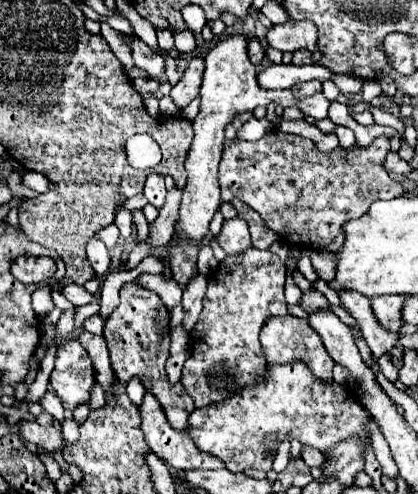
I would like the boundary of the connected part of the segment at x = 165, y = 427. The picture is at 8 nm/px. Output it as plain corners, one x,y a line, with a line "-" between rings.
147,393
147,395
143,397
143,405
141,405
139,409
141,409
141,419
143,419
141,429
143,429
143,435
145,435
145,441
147,441
149,449
151,449
163,463
167,463
167,465
171,465
171,467
225,469
225,467
223,467
223,461
217,461
217,457
211,457
209,453
199,451
197,445
195,445
183,431
175,431
175,429
167,423
167,419
165,419
165,415
163,415
163,409
161,409
159,401
157,401
151,393

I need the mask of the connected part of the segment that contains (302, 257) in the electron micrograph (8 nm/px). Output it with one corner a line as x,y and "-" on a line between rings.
301,249
299,251
297,269
305,275
305,279
309,279
309,281
315,281
317,279
317,273
315,273
315,269
311,265
311,249

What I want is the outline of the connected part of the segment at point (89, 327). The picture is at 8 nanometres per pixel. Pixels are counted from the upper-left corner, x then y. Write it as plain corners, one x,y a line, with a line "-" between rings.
93,315
93,317
85,319
83,329
89,331
89,333
93,333
93,335
101,335
101,333
103,333
103,325
105,325
103,317
101,317
101,315

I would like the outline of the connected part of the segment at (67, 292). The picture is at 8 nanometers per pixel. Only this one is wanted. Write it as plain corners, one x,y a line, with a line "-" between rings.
67,285
65,289
63,289
63,295
73,303
73,305
87,305
87,303
91,303
91,299
93,299
93,295
83,287
83,285

